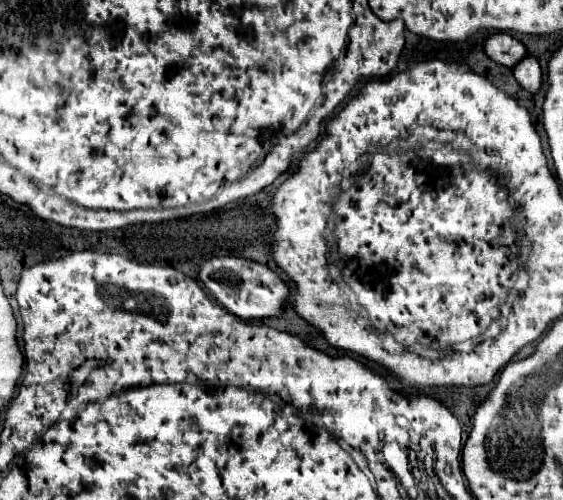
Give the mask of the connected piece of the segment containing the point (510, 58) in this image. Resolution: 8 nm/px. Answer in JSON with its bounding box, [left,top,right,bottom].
[484,34,528,68]

